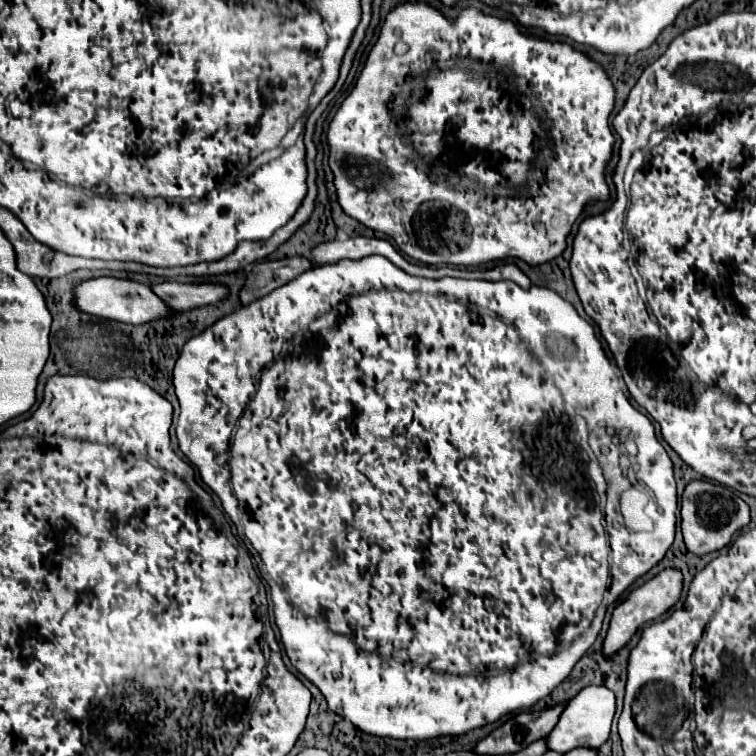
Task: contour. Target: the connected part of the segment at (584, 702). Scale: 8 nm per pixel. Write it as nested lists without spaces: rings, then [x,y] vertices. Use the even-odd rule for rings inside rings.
[[[590,685],[584,687],[576,697],[570,699],[568,707],[564,709],[558,725],[548,735],[548,749],[558,753],[568,753],[576,747],[600,747],[608,741],[612,719],[616,713],[616,695],[604,685]]]

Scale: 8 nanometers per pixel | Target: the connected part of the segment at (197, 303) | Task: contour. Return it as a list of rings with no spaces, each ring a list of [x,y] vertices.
[[[160,283],[152,289],[176,311],[214,305],[228,297],[228,287],[218,283]]]

